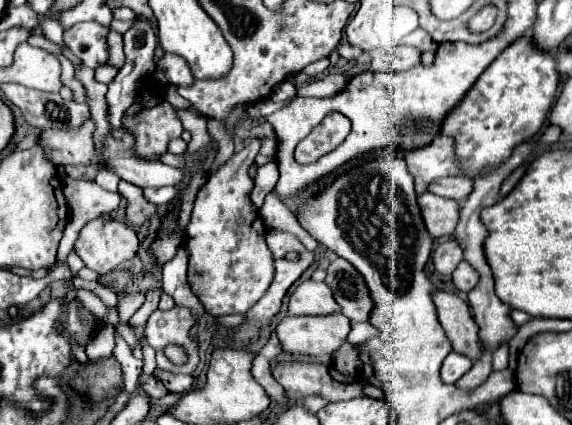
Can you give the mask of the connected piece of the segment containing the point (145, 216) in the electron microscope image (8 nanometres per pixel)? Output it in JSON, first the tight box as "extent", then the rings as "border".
{"extent":[119,181,157,227],"border":[[[121,181],[119,183],[119,193],[125,197],[127,201],[127,209],[125,209],[125,219],[127,219],[127,225],[129,227],[139,227],[139,225],[145,225],[151,221],[151,217],[157,215],[157,205],[149,203],[145,197],[143,197],[143,189],[127,183],[127,181]]]}

